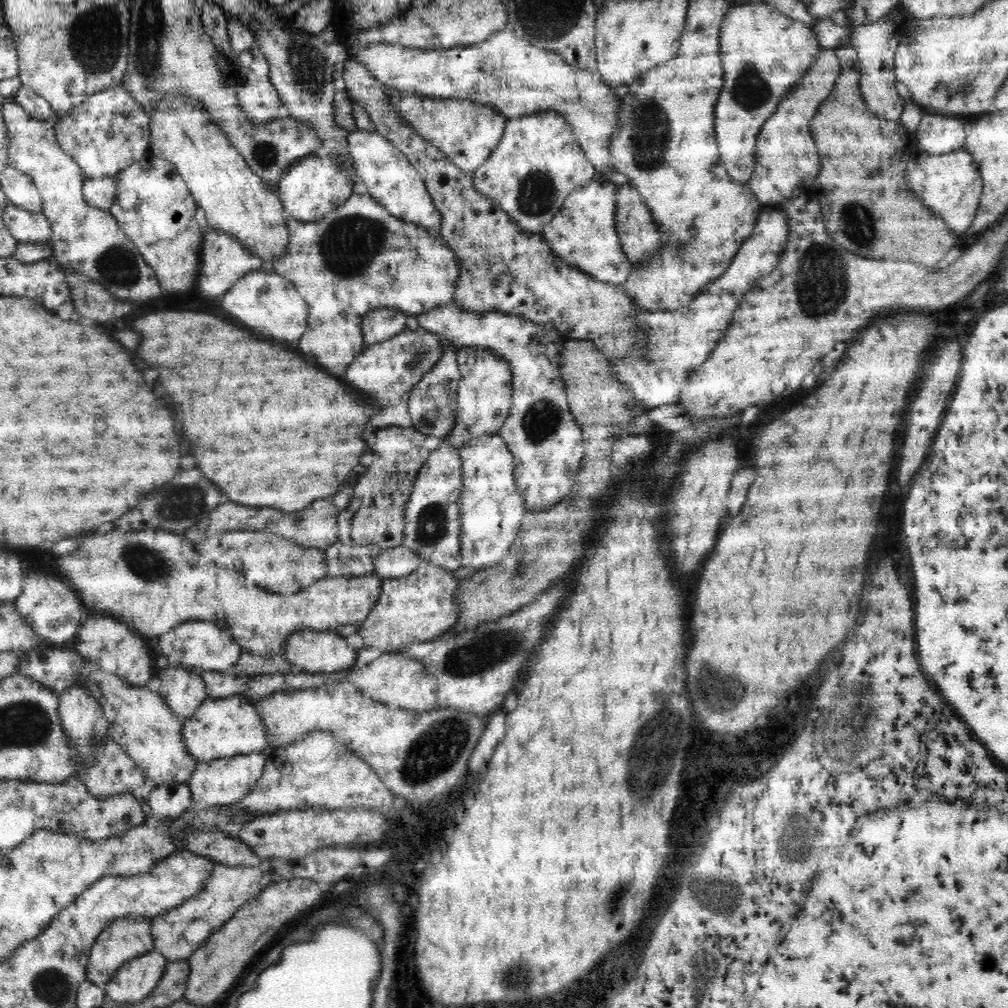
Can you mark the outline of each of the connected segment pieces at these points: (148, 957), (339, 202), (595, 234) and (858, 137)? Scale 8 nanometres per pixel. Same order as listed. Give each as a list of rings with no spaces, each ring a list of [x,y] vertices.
[[[155,948],[125,962],[105,987],[106,999],[120,1004],[136,1004],[157,987],[168,960]]]
[[[316,151],[299,159],[278,182],[280,200],[286,214],[304,222],[316,222],[342,206],[352,192],[352,179],[346,169],[338,165],[330,155]]]
[[[590,179],[590,182],[574,189],[567,196],[560,212],[543,228],[545,242],[561,263],[576,266],[577,270],[582,270],[590,277],[613,285],[624,284],[628,280],[628,274],[633,270],[633,265],[623,252],[614,225],[618,188],[617,184],[608,179]]]
[[[847,44],[834,51],[840,60],[840,76],[810,122],[822,162],[816,186],[827,233],[836,244],[864,258],[912,258],[932,268],[946,256],[955,240],[944,220],[936,218],[906,182],[906,164],[900,158],[913,136],[900,121],[878,118],[868,110],[859,85],[861,62],[857,50]]]

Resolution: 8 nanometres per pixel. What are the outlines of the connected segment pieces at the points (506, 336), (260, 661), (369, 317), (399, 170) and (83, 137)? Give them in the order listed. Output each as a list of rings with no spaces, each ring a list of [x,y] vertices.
[[[454,301],[436,306],[427,313],[415,314],[414,318],[419,322],[420,327],[443,336],[458,349],[473,346],[484,347],[508,361],[512,372],[513,401],[509,417],[500,427],[499,433],[512,453],[516,485],[522,493],[524,507],[528,512],[533,513],[548,510],[560,502],[576,484],[576,475],[585,455],[584,435],[569,409],[567,392],[558,363],[562,344],[567,338],[562,337],[555,328],[546,330],[546,328],[542,328],[542,325],[537,325],[520,315],[508,315],[496,309],[483,313],[466,311],[466,309],[458,307]]]
[[[245,650],[233,667],[236,675],[273,675],[291,672],[292,664],[284,657],[284,652],[275,654],[274,657],[262,657],[253,655]]]
[[[390,307],[370,309],[361,316],[362,334],[366,345],[388,340],[406,328],[408,314]]]
[[[376,130],[349,131],[347,150],[357,178],[366,186],[367,193],[377,200],[392,216],[408,223],[417,224],[428,231],[441,230],[441,214],[434,206],[432,197],[408,157]]]
[[[123,82],[108,90],[92,94],[55,124],[55,135],[62,150],[71,156],[87,178],[114,177],[118,172],[140,162],[149,152],[149,115],[128,94]]]

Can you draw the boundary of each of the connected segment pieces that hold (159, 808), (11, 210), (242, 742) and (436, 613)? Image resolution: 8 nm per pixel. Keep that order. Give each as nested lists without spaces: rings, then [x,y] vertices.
[[[170,782],[154,787],[147,799],[151,814],[168,817],[179,817],[192,806],[192,793],[187,783]]]
[[[8,202],[2,216],[6,228],[18,243],[52,246],[52,227],[43,212],[34,213]]]
[[[233,694],[224,698],[207,696],[196,713],[184,719],[183,724],[183,740],[187,752],[198,763],[269,750],[264,722],[261,722],[260,714],[254,704],[242,694]]]
[[[422,561],[406,578],[384,578],[380,598],[372,606],[368,618],[358,625],[358,635],[362,637],[364,647],[390,652],[410,644],[434,640],[448,632],[459,620],[454,596],[460,582],[462,579],[454,577],[453,571],[436,566],[432,561]]]

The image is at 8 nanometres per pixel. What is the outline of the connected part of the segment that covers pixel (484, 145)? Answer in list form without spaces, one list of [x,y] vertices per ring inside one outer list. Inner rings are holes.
[[[387,85],[386,95],[390,95],[390,101],[396,107],[396,112],[400,115],[400,119],[404,119],[408,125],[412,125],[412,129],[420,134],[420,137],[440,149],[459,169],[469,174],[478,170],[488,160],[492,150],[498,146],[498,142],[500,142],[502,134],[504,134],[504,126],[506,126],[508,120],[500,111],[494,110],[490,105],[482,106],[481,103],[468,100],[468,97],[465,99],[447,100],[428,99],[416,94],[405,94]]]

